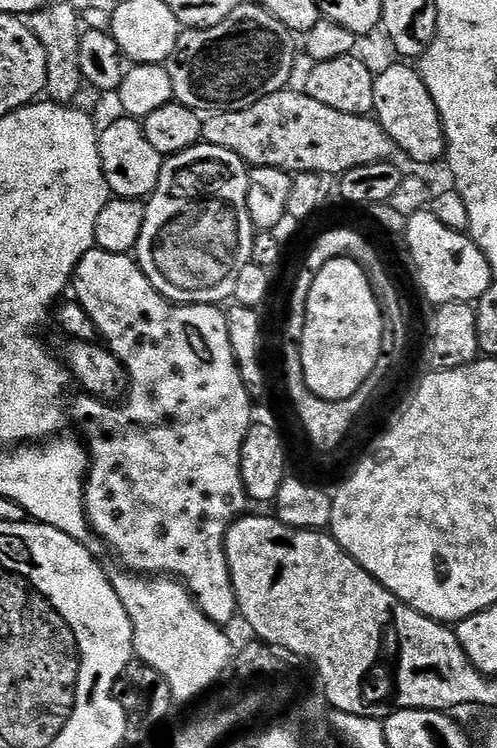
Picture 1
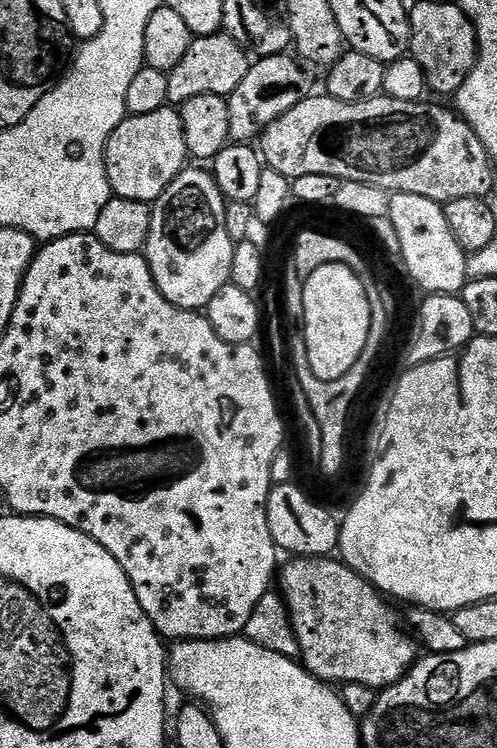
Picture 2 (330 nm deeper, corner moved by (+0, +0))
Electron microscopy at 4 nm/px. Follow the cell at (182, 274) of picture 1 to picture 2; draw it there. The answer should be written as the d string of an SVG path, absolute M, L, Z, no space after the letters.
M185 167L152 204L150 234L143 250L160 293L174 306L193 310L207 309L229 287L236 249L226 234L224 196L211 171L200 168Z

